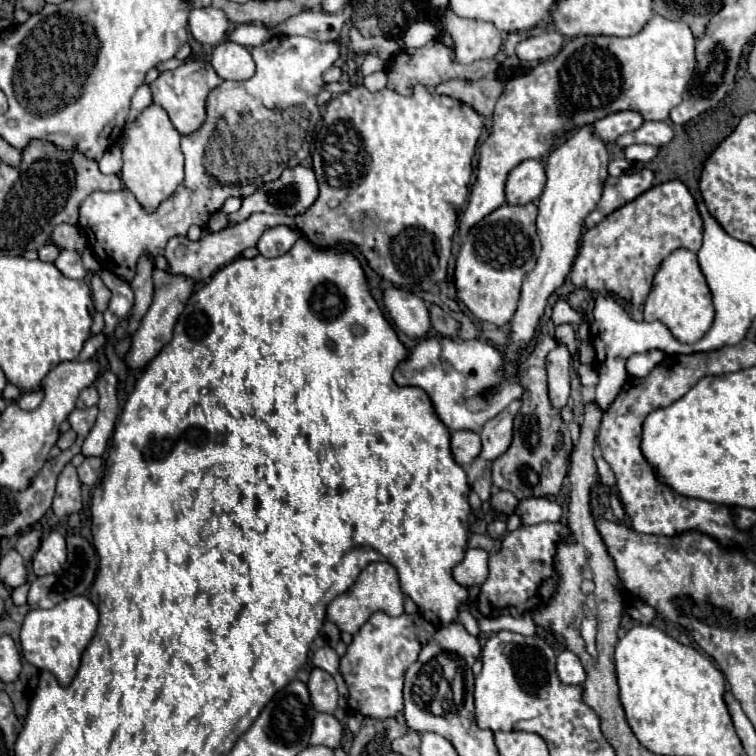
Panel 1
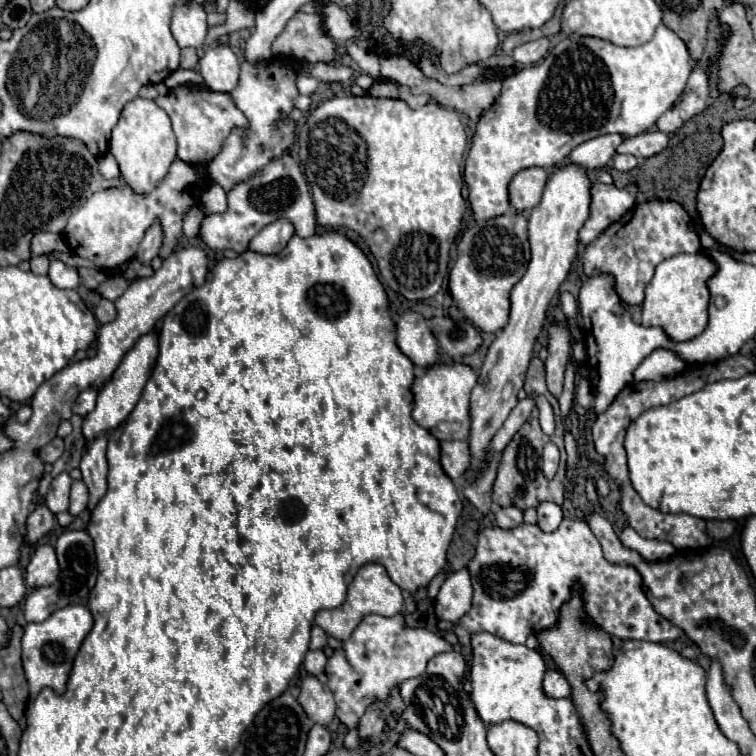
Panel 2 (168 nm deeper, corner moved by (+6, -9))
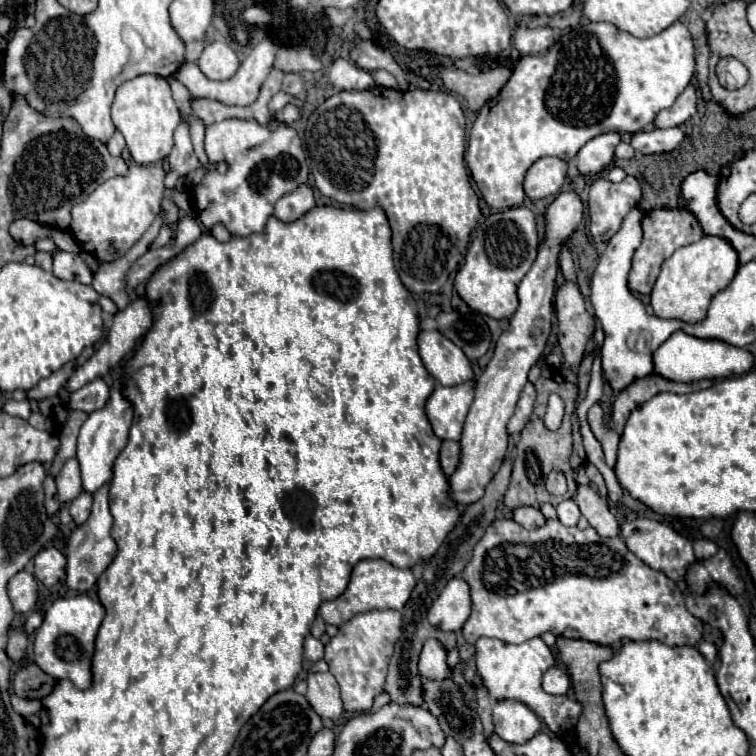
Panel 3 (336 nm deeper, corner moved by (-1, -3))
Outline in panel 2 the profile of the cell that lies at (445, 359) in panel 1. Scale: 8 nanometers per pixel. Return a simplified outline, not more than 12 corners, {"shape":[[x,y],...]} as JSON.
{"shape":[[434,364],[416,378],[412,418],[442,440],[468,438],[476,372]]}

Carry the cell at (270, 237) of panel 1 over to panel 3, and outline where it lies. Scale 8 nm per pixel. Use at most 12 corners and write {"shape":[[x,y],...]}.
{"shape":[[301,186],[275,204],[281,222],[293,222],[315,206],[311,186]]}

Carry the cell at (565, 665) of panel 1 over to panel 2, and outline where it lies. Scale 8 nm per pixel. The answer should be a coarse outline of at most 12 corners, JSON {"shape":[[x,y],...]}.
{"shape":[[548,670],[542,690],[550,698],[568,698],[570,686],[560,670]]}

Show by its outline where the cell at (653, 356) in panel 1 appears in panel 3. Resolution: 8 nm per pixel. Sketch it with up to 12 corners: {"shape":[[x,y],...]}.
{"shape":[[675,332],[653,354],[655,374],[693,382],[753,366],[751,352]]}

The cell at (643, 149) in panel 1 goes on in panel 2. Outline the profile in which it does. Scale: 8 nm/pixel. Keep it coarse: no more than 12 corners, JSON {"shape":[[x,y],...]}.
{"shape":[[616,154],[614,168],[628,172],[638,164],[630,154]]}

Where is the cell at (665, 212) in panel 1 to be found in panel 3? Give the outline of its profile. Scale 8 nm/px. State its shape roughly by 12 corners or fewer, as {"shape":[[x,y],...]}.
{"shape":[[687,208],[643,216],[631,290],[649,294],[661,264],[704,233]]}

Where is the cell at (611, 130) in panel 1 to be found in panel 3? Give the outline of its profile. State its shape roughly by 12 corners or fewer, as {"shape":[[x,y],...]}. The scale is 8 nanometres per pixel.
{"shape":[[617,132],[591,138],[575,158],[581,174],[613,162]]}

